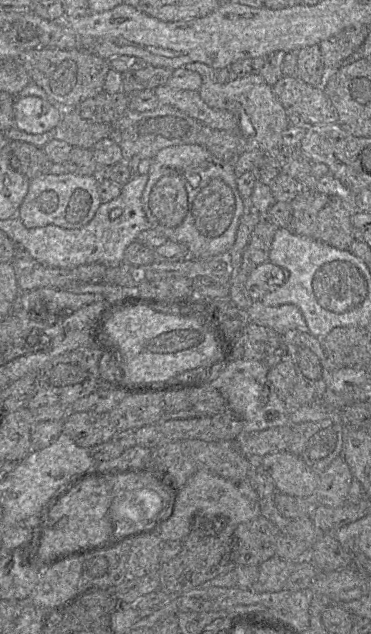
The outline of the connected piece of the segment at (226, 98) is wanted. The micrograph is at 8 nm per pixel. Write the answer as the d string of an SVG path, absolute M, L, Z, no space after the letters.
M189 63L183 68L201 75L202 85L198 92L209 107L228 110L236 116L239 139L244 147L257 147L267 154L274 154L283 147L282 135L290 125L289 113L276 98L272 86L259 73L252 72L226 84L219 84L215 81L216 70L204 63Z

